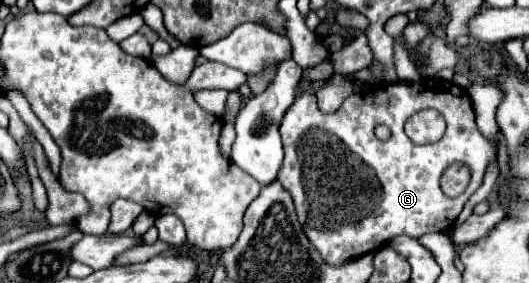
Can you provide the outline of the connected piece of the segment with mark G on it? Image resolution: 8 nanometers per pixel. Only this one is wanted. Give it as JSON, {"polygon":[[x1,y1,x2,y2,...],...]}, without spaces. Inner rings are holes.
{"polygon":[[420,79,418,83,410,85,390,83,378,85,376,89,356,91,356,95,348,97,336,113,328,115,318,111,316,95,302,93,300,99,296,99,296,103,288,109,288,115,284,115,280,135,284,143,284,163,278,173,278,179,292,193,298,221,306,237,310,239,314,249,322,255,322,259,334,267,346,263,348,259,366,255,372,249,378,251,380,247,384,247,384,243,388,243,396,235,408,235,418,239,426,233,450,231,464,203,482,185,488,161,496,157,496,147,476,129,474,109,468,93,454,83,450,87,446,81,438,79],[422,109,436,109,440,111,440,115,444,115,446,121,444,137,430,145,414,145,404,133,404,123],[378,123,388,125,390,129,388,141,380,141,374,135,374,127],[358,125,368,125,360,139],[450,163,464,163,472,171,472,181,460,197,446,197,440,189,440,177]]}

